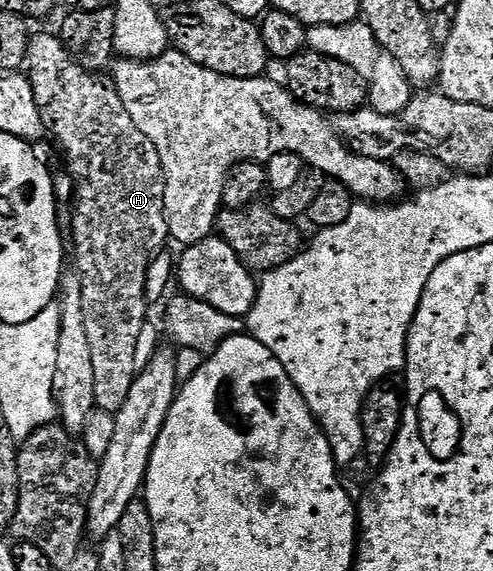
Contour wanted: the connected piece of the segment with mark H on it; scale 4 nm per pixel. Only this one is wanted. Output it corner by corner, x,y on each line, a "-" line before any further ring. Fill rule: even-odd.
42,31
34,32
30,36
27,76
31,87
35,91
37,106
43,110
48,124
51,126
51,133
57,136
57,141
61,144
62,151
65,152
65,161
69,164
67,173
73,179
73,196
71,198
71,206
73,205
73,243
71,239
71,257
72,260
73,257
77,260
75,272
83,291
83,319
87,323
87,343
91,346
91,364
93,370
95,370
95,403
98,409
115,415
123,407
123,403
127,403
127,394
131,391
131,383
135,383
139,372
139,366
135,359
135,347
138,346
139,331
142,330
147,321
147,315
145,315
145,308
147,308
145,288
147,287
149,264
153,262
153,258
158,253
166,248
165,241
170,240
167,219
165,218
165,182
161,175
159,151
155,151
155,143
151,143
151,139
147,139
147,135
143,135
143,131
139,131
135,119
131,119
131,115
127,115
127,107
123,107
123,99
119,99
117,86
110,83
106,78
105,82
104,76
85,70
78,61
74,60
73,54
61,41
60,36
53,36

